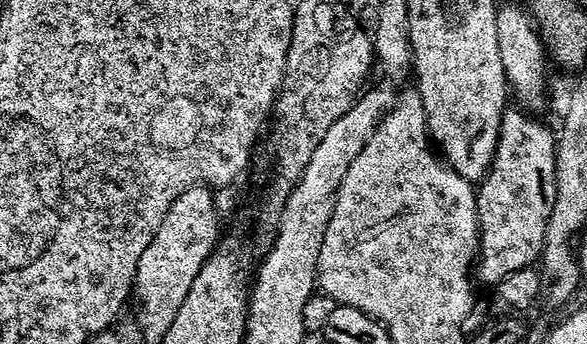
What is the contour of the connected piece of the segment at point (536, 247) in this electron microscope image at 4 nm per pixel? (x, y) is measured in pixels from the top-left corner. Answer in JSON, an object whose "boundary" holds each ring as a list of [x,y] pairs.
{"boundary":[[[517,105],[502,113],[493,163],[476,188],[479,242],[475,275],[478,280],[496,285],[511,273],[533,267],[540,260],[547,221],[555,205],[556,160],[554,132],[549,132],[537,117]]]}

